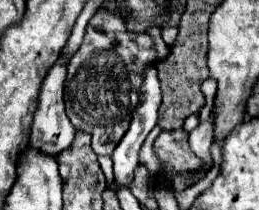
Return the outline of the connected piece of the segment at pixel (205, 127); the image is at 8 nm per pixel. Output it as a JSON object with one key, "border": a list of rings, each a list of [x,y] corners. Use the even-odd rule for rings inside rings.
{"border":[[[213,111],[209,113],[207,121],[199,123],[199,125],[189,133],[191,149],[193,149],[193,151],[197,153],[197,157],[201,157],[207,165],[211,163],[211,153],[209,153],[211,141],[213,141]]]}

